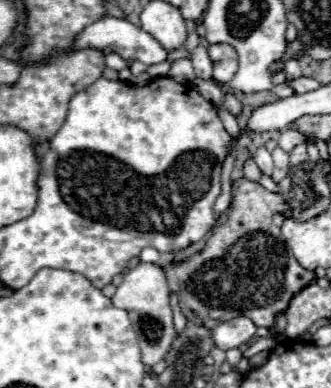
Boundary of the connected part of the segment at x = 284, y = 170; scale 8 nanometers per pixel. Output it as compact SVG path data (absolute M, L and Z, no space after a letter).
M276 147L272 151L272 157L274 157L274 175L272 175L272 179L282 181L290 173L290 155L286 151L282 151L280 147Z

